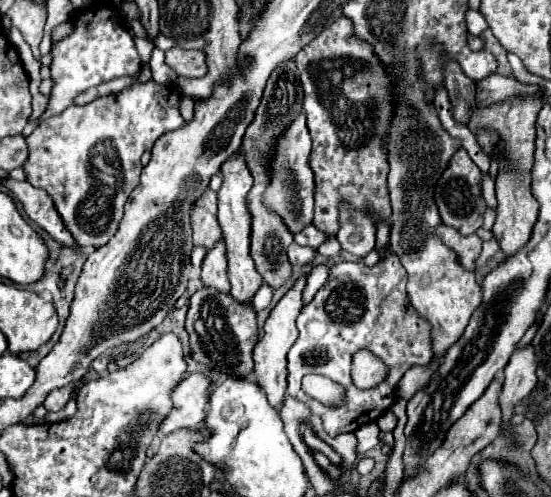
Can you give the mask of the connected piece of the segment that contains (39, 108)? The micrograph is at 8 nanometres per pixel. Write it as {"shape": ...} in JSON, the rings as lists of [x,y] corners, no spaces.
{"shape":[[[38,82],[30,84],[30,92],[32,92],[32,116],[30,116],[30,120],[36,120],[36,118],[40,118],[42,112],[46,110],[48,96],[40,96],[40,92],[38,92]]]}

